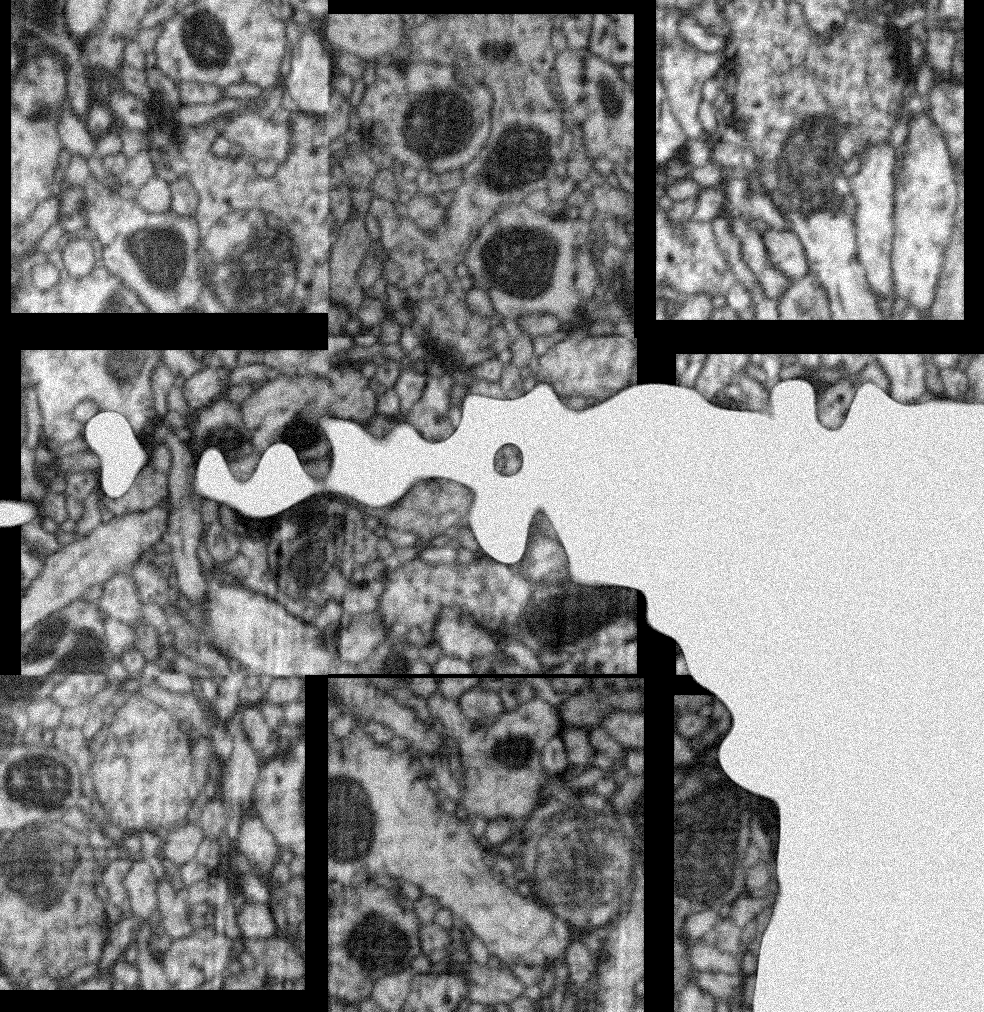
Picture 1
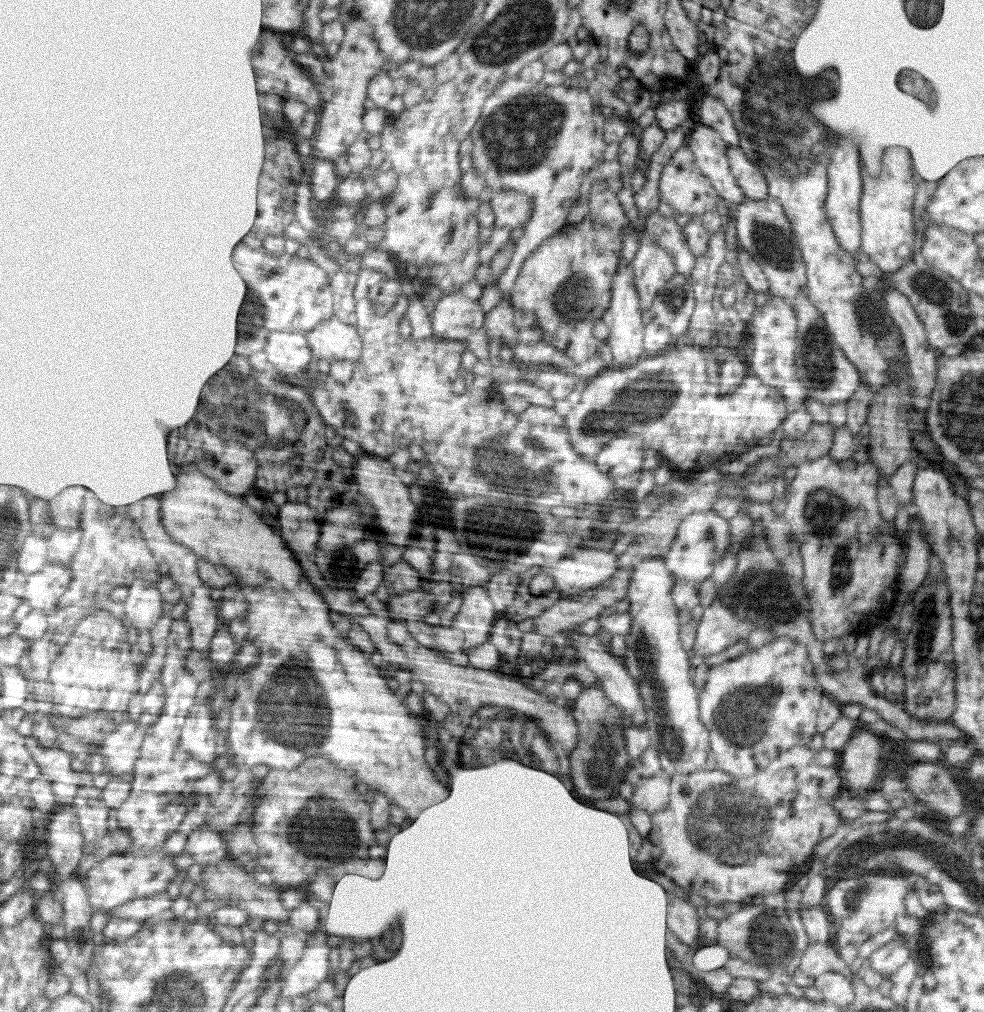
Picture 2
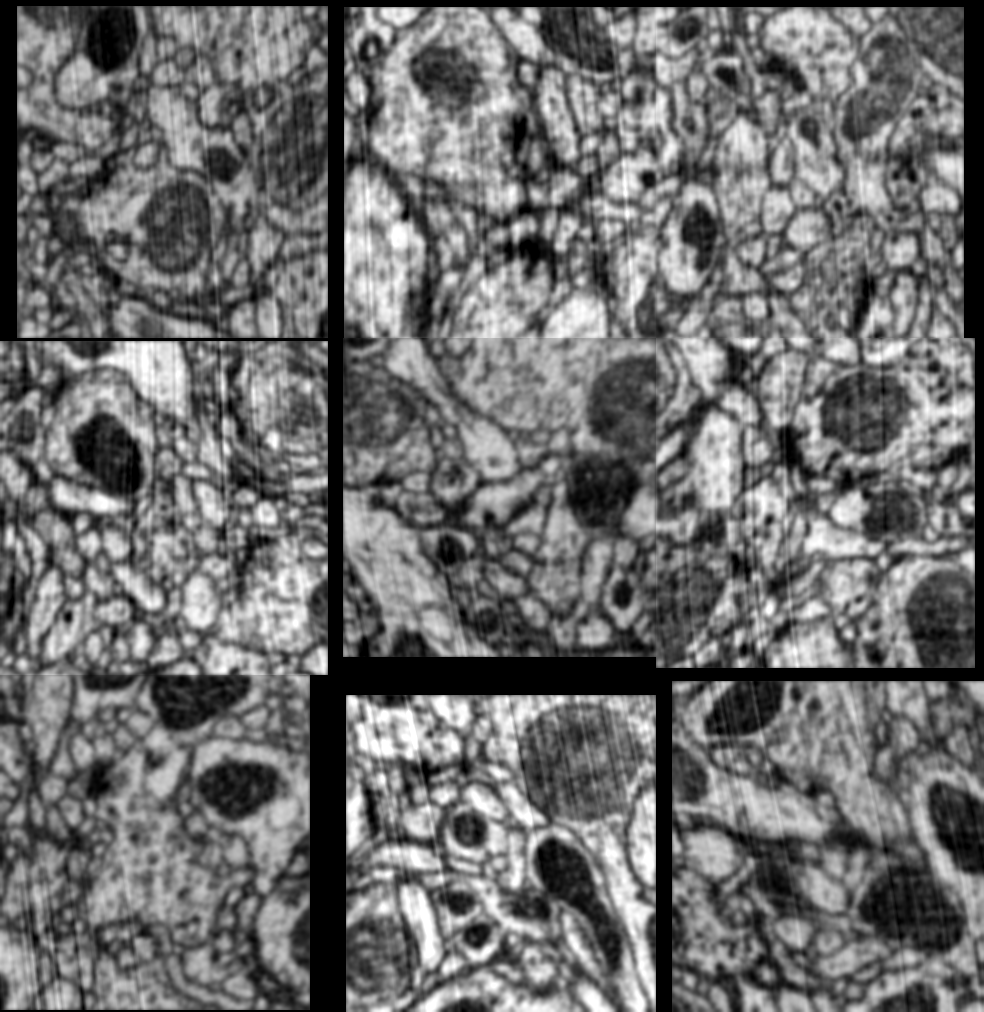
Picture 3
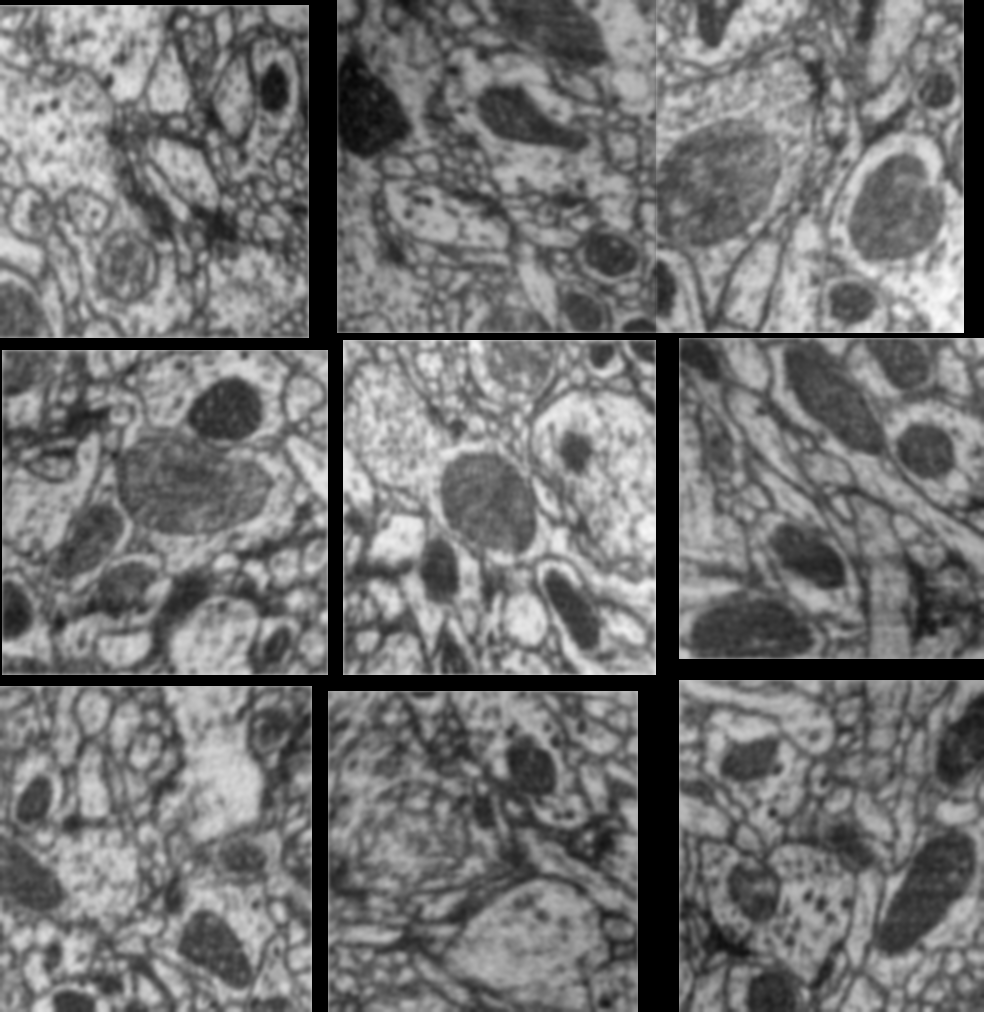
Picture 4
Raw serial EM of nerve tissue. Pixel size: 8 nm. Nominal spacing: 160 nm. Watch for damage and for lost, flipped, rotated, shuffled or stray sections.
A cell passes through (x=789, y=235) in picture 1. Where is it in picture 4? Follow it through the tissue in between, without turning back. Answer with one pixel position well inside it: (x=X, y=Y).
(x=655, y=221)

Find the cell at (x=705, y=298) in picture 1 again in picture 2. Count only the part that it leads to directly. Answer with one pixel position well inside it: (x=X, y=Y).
(x=653, y=269)

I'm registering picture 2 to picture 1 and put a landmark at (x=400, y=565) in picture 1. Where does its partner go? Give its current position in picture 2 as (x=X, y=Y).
(x=357, y=467)

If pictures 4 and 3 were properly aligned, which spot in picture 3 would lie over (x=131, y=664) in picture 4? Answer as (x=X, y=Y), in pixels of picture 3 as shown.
(x=938, y=207)

